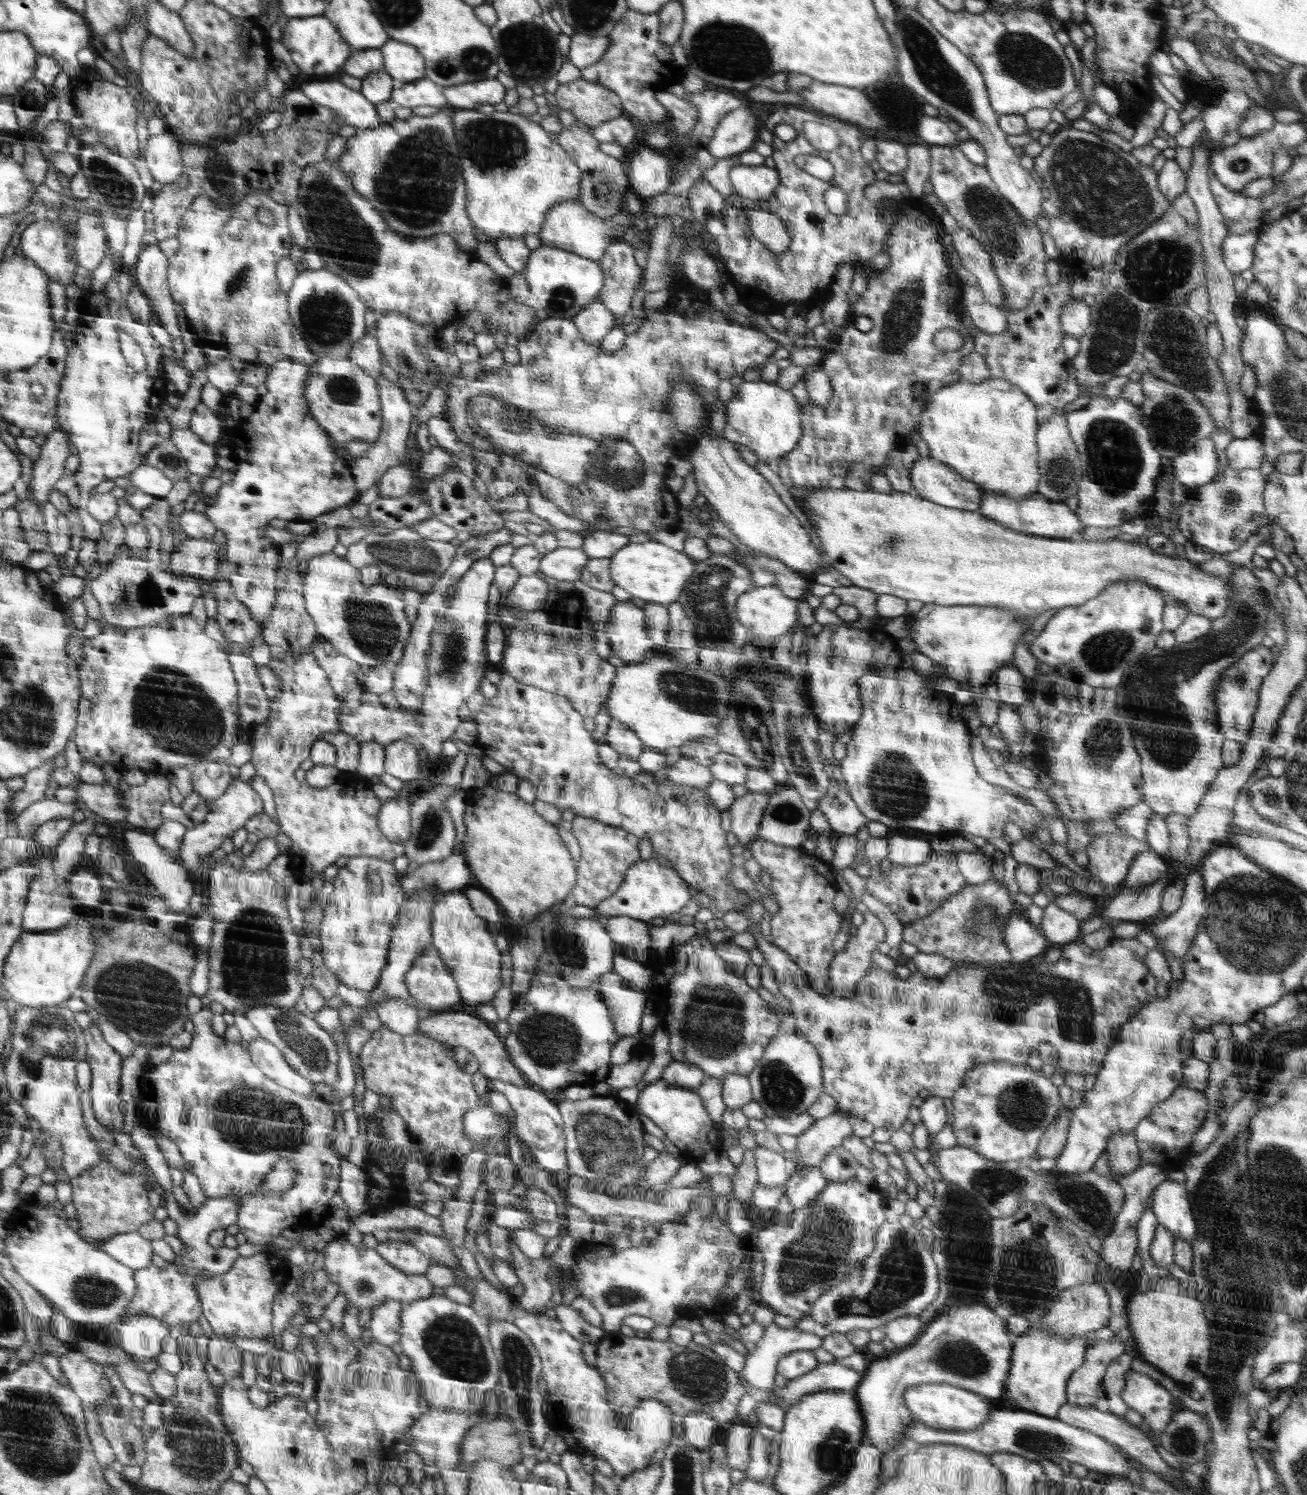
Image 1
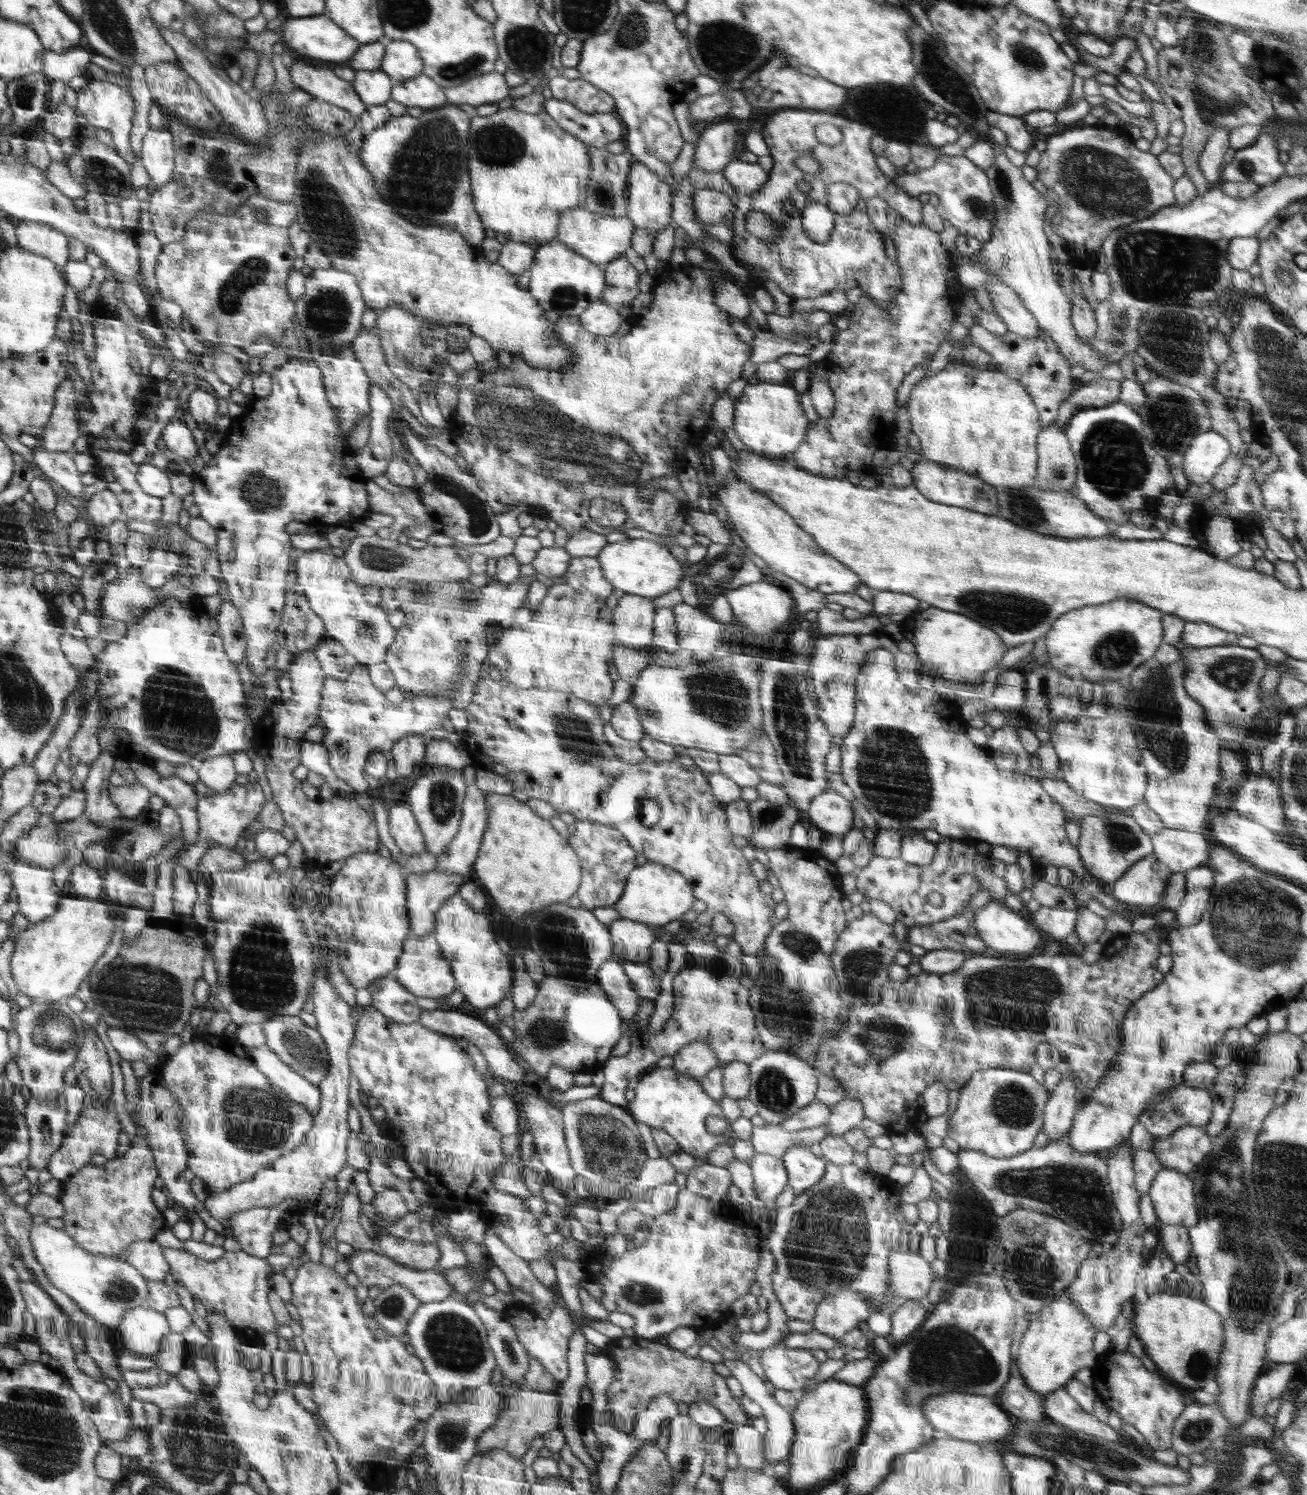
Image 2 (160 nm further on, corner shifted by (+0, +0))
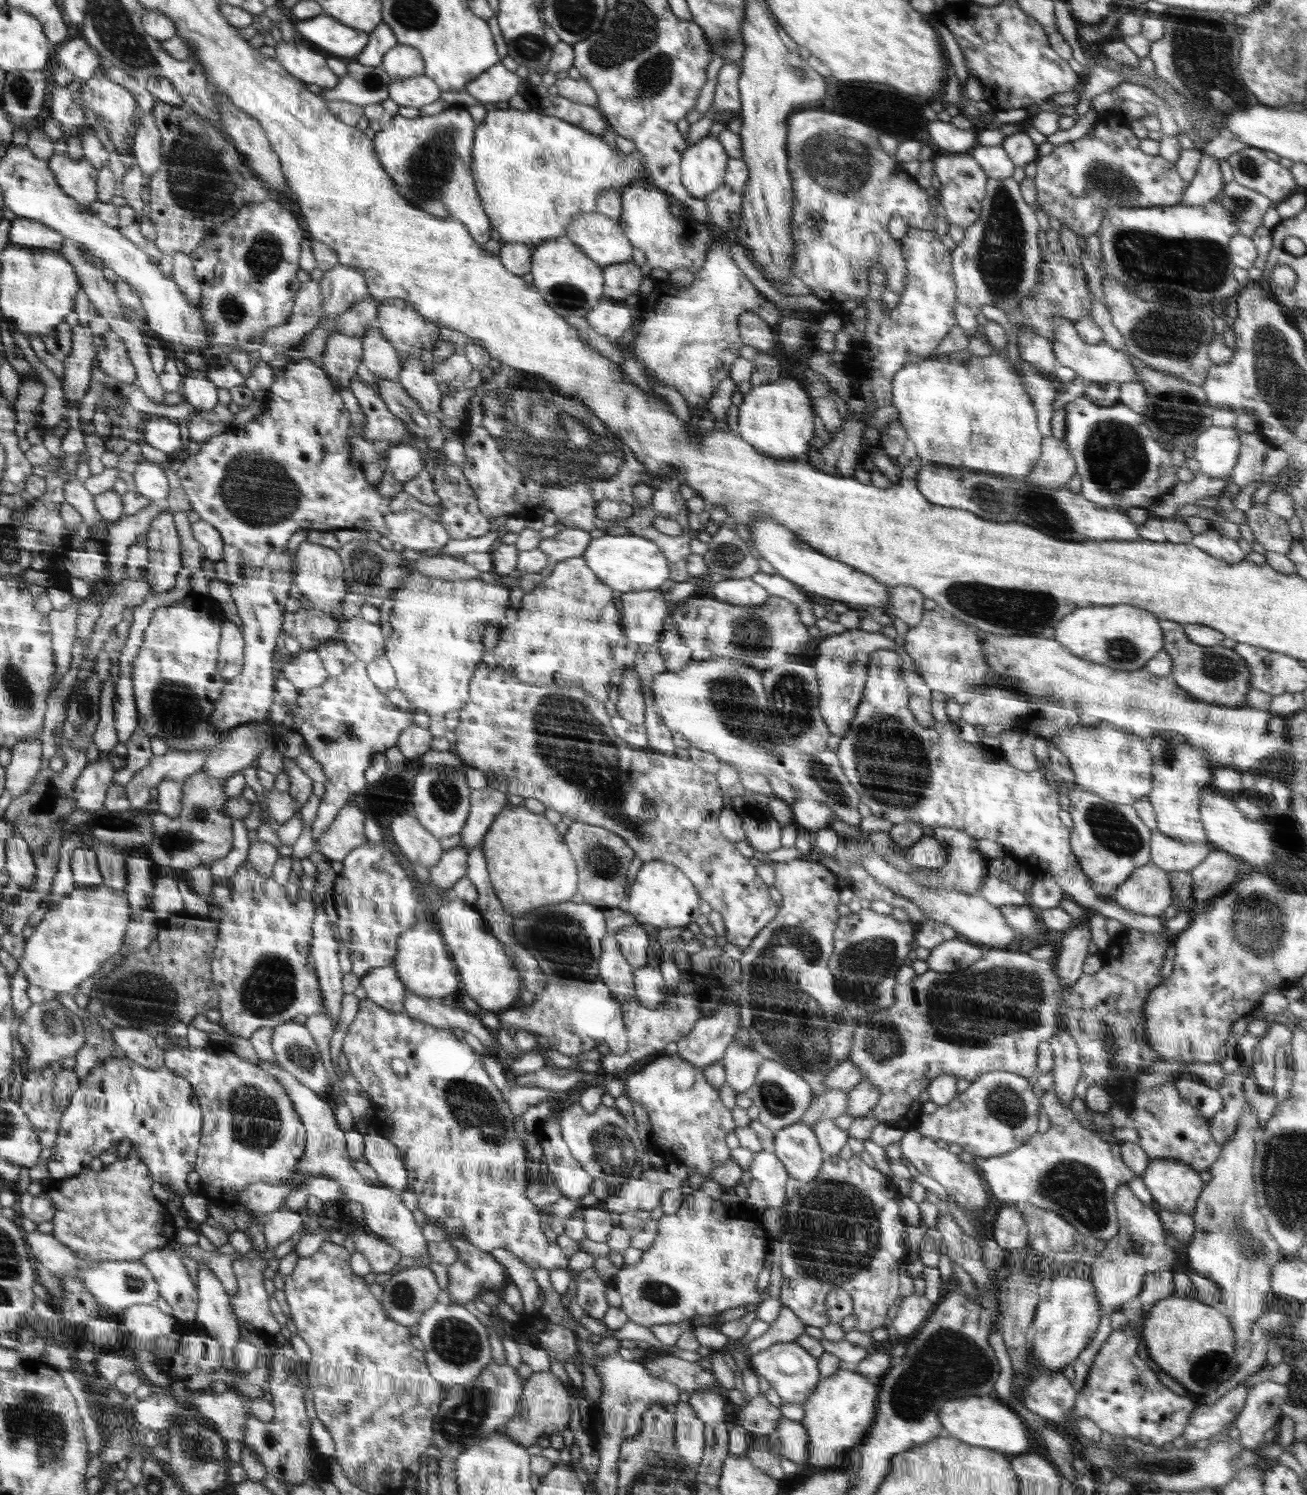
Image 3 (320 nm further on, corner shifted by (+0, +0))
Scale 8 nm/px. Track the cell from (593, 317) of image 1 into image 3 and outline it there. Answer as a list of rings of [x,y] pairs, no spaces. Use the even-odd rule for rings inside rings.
[[[603,299],[590,310],[586,320],[596,333],[616,340],[630,327],[632,316],[627,304]]]

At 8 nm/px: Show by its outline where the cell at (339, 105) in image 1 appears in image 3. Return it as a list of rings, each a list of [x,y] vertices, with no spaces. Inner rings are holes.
[[[302,39],[276,45],[275,60],[281,63],[299,81],[316,84],[320,88],[333,89],[340,81],[327,66],[327,56]]]

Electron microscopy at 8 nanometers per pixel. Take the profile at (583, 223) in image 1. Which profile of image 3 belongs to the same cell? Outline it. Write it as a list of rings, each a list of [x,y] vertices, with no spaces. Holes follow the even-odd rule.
[[[596,211],[577,214],[565,236],[599,266],[617,265],[632,258],[632,243],[618,219]]]

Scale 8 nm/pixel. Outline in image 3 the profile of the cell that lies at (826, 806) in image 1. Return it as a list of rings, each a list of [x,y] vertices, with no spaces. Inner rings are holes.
[[[811,797],[797,800],[791,808],[796,825],[806,830],[826,829],[834,819],[837,819],[832,810]]]

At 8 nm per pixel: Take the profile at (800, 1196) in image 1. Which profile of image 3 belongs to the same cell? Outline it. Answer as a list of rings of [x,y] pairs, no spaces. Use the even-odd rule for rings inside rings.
[[[794,1123],[781,1128],[773,1142],[774,1153],[783,1162],[789,1177],[807,1183],[817,1175],[825,1156],[813,1127]]]

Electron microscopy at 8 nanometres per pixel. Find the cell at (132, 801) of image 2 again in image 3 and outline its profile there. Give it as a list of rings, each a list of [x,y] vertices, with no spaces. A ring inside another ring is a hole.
[[[168,749],[162,756],[154,755],[148,765],[137,771],[132,780],[125,785],[130,810],[143,810],[151,800],[150,790],[160,782],[176,779],[184,782],[186,778],[201,772],[208,754],[209,752]]]

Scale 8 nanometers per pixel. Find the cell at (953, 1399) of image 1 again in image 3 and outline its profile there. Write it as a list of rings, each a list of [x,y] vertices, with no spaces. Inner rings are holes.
[[[994,1395],[948,1400],[937,1413],[943,1426],[943,1433],[956,1437],[966,1444],[992,1449],[1007,1457],[1026,1453],[1030,1448],[1030,1437],[1033,1436],[1031,1429],[1011,1406]]]

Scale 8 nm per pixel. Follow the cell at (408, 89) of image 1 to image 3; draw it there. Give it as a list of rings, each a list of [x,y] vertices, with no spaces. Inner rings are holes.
[[[425,74],[407,79],[393,79],[389,89],[390,100],[404,107],[422,108],[440,98],[441,87]]]

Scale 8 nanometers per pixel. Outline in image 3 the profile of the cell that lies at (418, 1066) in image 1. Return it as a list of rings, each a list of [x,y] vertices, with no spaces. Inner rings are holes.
[[[362,999],[359,1002],[358,1014],[356,1014],[356,1018],[348,1027],[341,1050],[347,1056],[349,1070],[357,1078],[364,1092],[370,1096],[371,1112],[378,1115],[380,1122],[382,1122],[382,1118],[386,1120],[387,1127],[382,1128],[380,1132],[382,1132],[384,1138],[388,1138],[401,1152],[401,1158],[408,1175],[408,1188],[418,1197],[417,1209],[424,1213],[427,1223],[438,1225],[444,1231],[446,1241],[451,1242],[450,1237],[452,1235],[462,1235],[468,1243],[478,1248],[478,1250],[491,1253],[496,1248],[504,1248],[533,1269],[542,1268],[551,1271],[556,1270],[556,1268],[564,1268],[567,1271],[566,1267],[569,1266],[570,1260],[568,1260],[564,1252],[556,1244],[548,1242],[548,1238],[542,1234],[542,1230],[540,1230],[540,1212],[534,1208],[535,1204],[525,1194],[528,1185],[526,1150],[524,1150],[524,1158],[522,1158],[524,1144],[522,1144],[522,1140],[514,1132],[515,1116],[513,1111],[510,1110],[509,1103],[504,1102],[500,1090],[492,1084],[488,1072],[482,1066],[480,1056],[466,1044],[466,1041],[458,1040],[457,1035],[450,1028],[438,1028],[430,1023],[424,1023],[411,1018],[403,1012],[396,1013],[386,1010],[385,1007],[380,1006],[378,1003]]]

